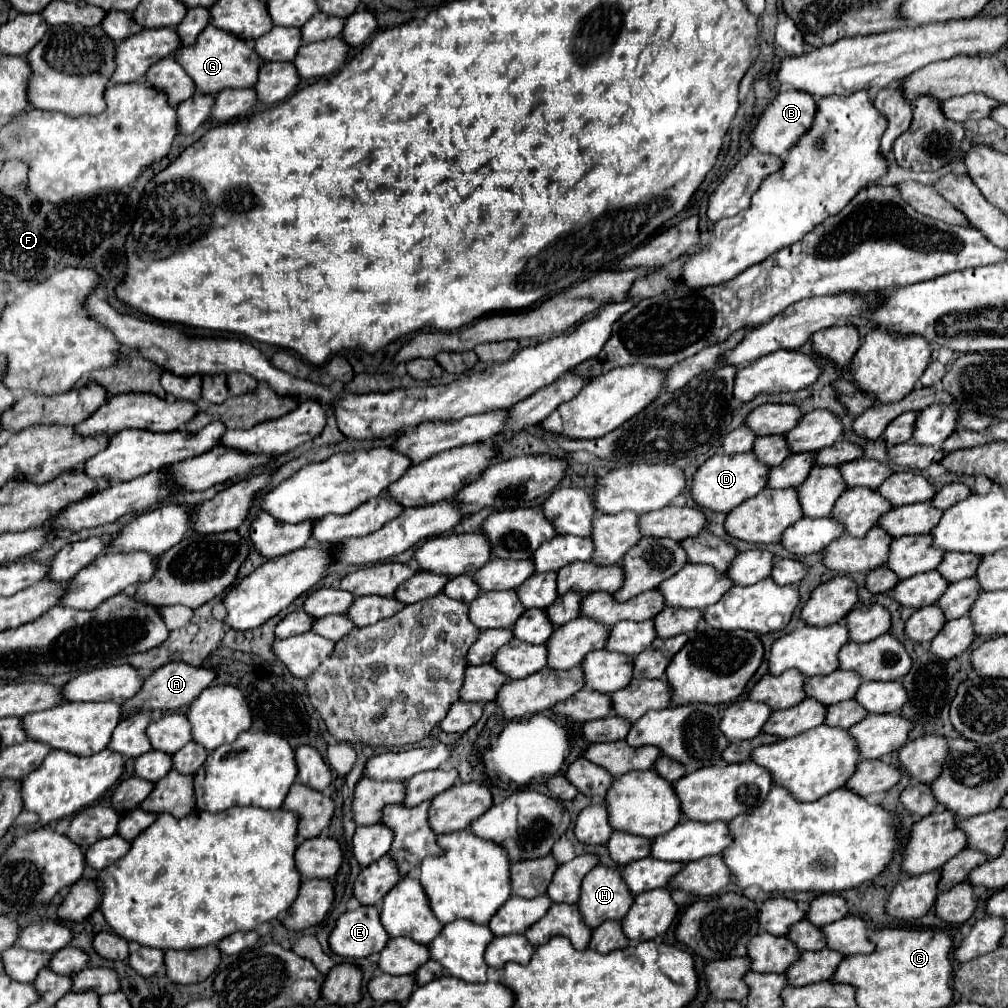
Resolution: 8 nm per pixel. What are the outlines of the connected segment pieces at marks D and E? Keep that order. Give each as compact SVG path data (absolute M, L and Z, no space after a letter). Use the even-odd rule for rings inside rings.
M753 452L715 454L697 470L691 494L695 502L703 508L711 508L715 512L731 512L735 506L761 492L767 486L767 478L769 466L763 466L763 462L757 460L757 456L753 456Z
M359 906L353 912L345 912L331 936L331 950L343 958L365 958L385 948L389 934L381 926L379 906Z

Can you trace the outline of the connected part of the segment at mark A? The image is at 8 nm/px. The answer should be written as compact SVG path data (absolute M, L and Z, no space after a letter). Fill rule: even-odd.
M169 662L165 666L161 666L159 670L155 670L143 684L141 692L131 698L129 702L123 704L123 714L135 714L135 712L143 712L143 710L179 710L185 708L193 702L193 698L197 698L197 694L201 694L201 690L205 690L213 680L217 678L217 672L213 668L203 668L203 666L191 666L185 662Z

